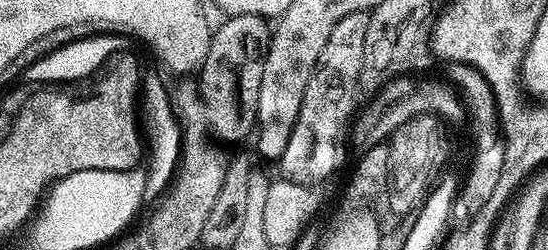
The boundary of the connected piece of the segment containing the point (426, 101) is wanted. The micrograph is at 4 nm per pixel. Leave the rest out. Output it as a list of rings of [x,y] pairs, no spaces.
[[[413,77],[390,78],[372,96],[372,101],[364,110],[356,114],[349,131],[349,143],[356,154],[362,155],[379,143],[386,142],[388,137],[399,126],[419,115],[433,115],[446,122],[466,122],[467,108],[454,86],[437,79],[415,79]]]

